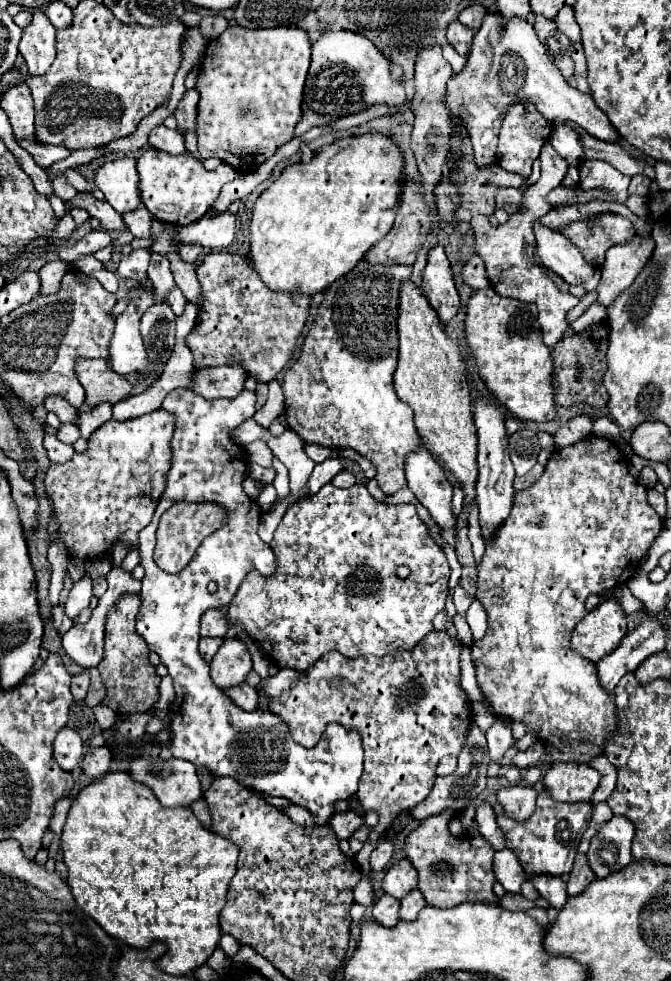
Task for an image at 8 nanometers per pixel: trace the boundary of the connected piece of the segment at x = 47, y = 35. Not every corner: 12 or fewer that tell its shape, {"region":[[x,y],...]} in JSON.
{"region":[[42,10],[22,30],[28,74],[44,74],[56,58],[56,28]]}

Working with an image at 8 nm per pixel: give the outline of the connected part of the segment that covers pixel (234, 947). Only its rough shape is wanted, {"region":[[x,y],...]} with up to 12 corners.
{"region":[[224,934],[220,948],[228,958],[240,950],[232,936]]}

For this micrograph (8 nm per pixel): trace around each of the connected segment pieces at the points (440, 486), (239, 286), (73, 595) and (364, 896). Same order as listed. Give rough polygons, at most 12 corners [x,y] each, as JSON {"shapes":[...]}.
{"shapes":[[[424,444],[406,456],[408,488],[440,528],[456,528],[452,484]],[[206,254],[194,368],[274,380],[312,298],[270,290],[250,258]],[[84,574],[74,582],[64,604],[70,618],[88,608],[92,580]],[[362,878],[354,888],[354,902],[374,904],[372,882]]]}

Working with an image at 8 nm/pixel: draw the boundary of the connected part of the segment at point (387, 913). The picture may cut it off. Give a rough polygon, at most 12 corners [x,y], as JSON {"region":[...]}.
{"region":[[378,898],[372,906],[376,922],[388,928],[400,920],[400,900]]}

